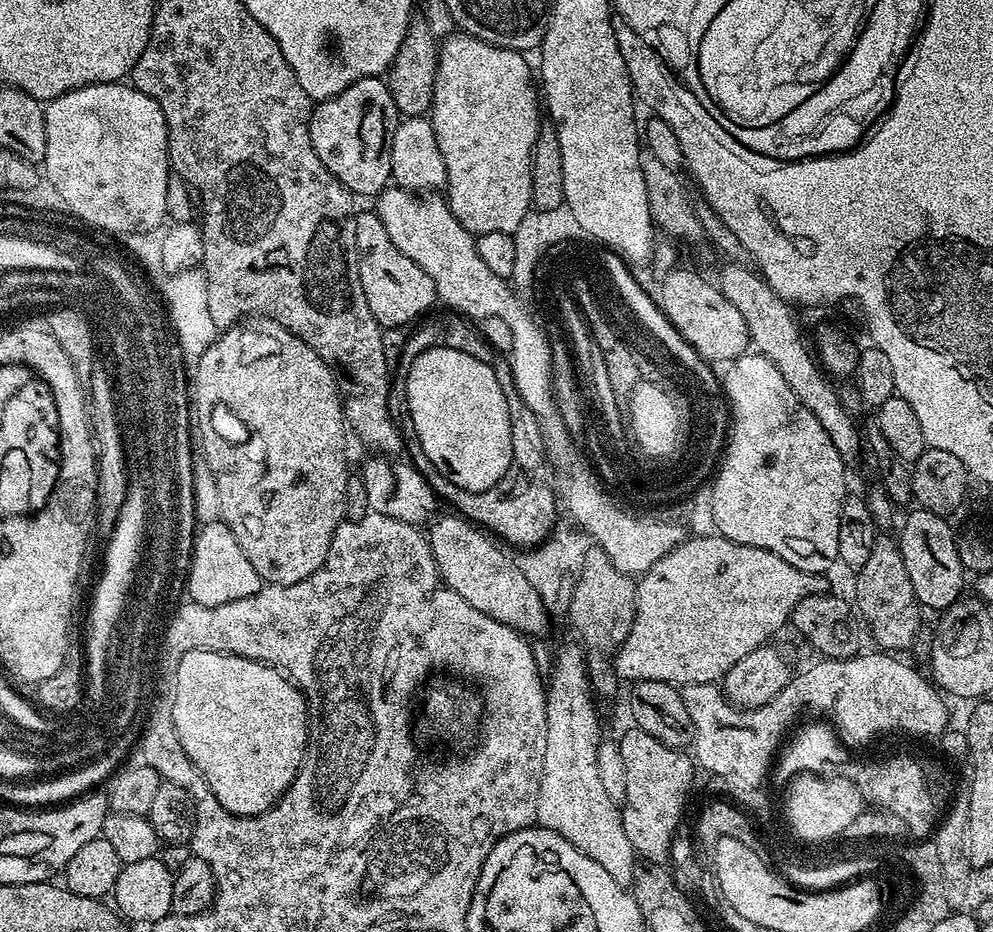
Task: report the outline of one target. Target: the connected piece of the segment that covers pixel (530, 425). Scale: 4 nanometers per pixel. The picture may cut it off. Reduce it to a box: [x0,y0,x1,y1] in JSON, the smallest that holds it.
[459,355,557,550]

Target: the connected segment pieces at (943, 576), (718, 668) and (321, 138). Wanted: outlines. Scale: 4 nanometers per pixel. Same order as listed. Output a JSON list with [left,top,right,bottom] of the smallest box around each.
[[898,511,966,610],[614,535,830,686],[308,76,401,198]]

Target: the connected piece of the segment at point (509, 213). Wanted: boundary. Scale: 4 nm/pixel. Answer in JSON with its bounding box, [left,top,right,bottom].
[430,34,542,234]

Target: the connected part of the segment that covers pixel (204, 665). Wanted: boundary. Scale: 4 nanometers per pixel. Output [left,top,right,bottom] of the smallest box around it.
[172,648,308,816]

